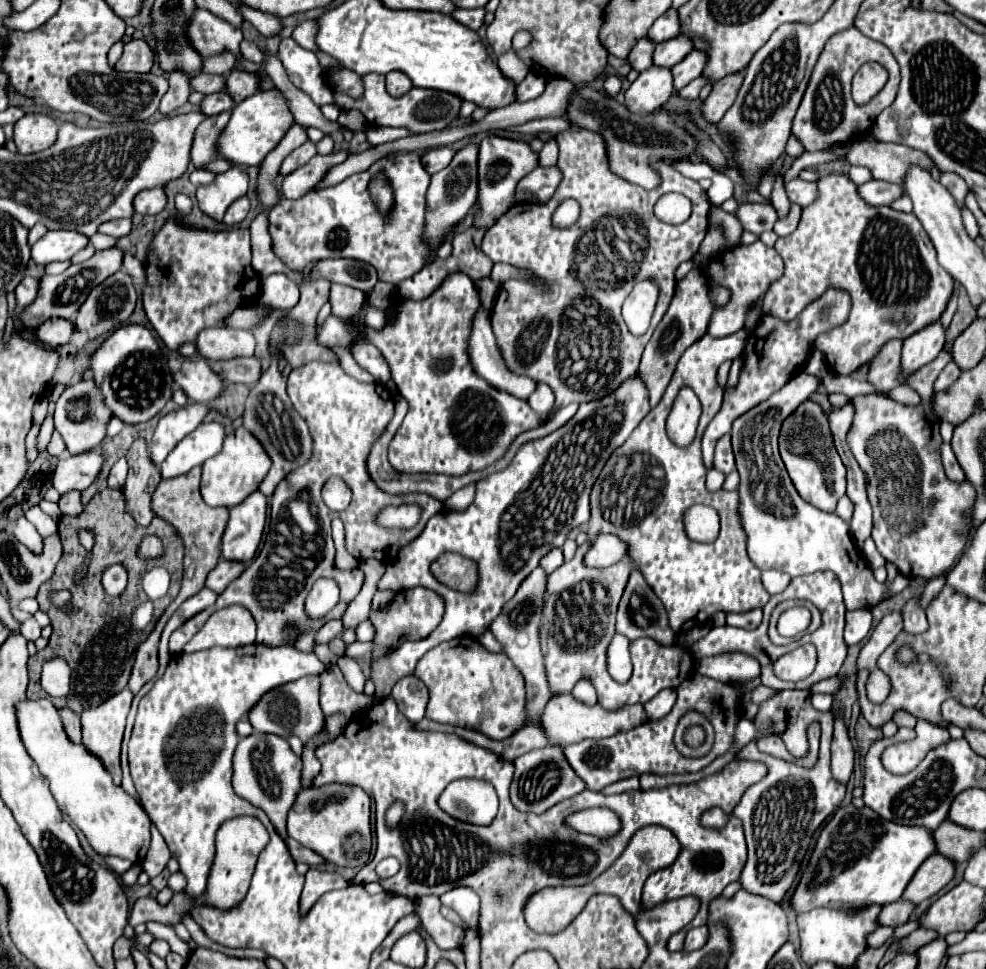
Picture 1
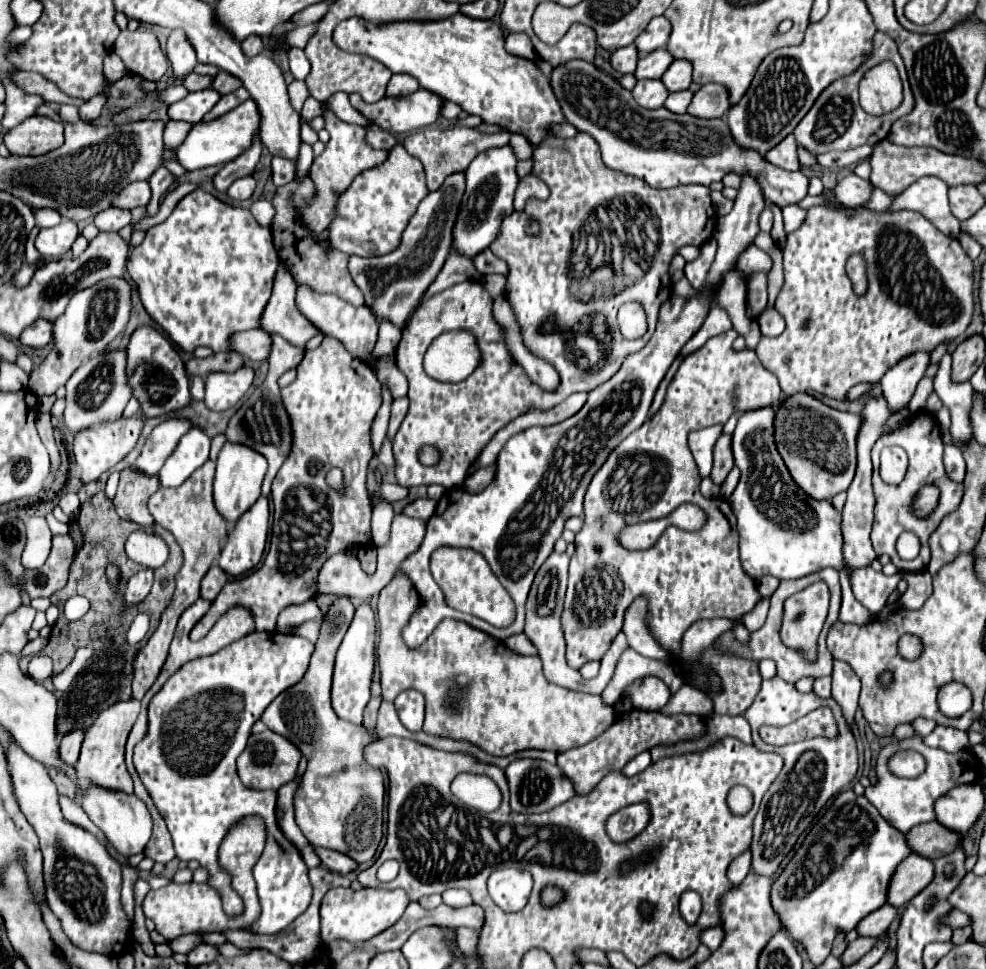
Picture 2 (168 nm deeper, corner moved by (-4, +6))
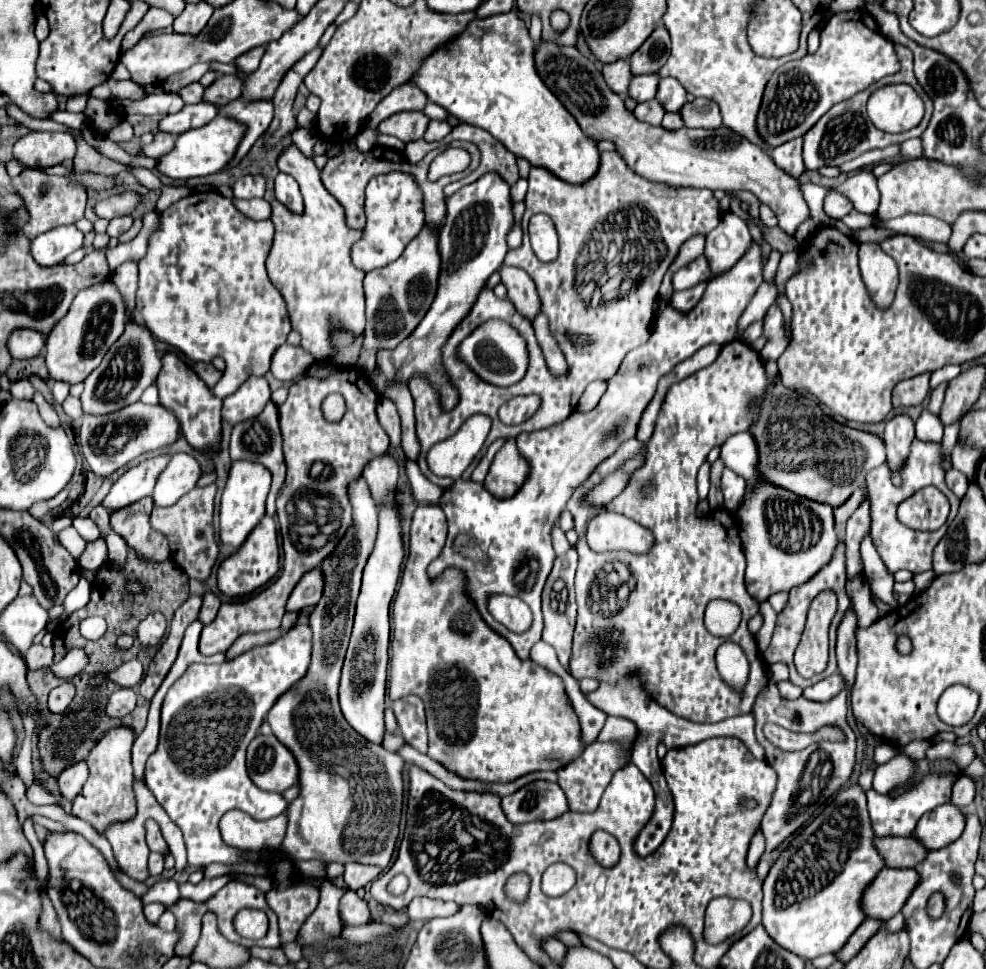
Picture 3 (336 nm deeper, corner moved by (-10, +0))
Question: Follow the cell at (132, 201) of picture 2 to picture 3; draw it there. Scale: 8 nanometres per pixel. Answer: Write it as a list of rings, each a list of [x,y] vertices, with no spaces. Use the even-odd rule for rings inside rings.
[[[124,192],[120,196],[110,196],[106,200],[100,200],[96,202],[94,206],[94,214],[98,218],[118,218],[118,216],[126,216],[126,214],[132,214],[132,210],[138,206],[140,202],[140,196],[136,192]]]

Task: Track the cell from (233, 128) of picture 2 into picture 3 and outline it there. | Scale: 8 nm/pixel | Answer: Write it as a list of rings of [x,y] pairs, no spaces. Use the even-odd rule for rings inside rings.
[[[218,114],[210,124],[204,124],[202,128],[194,128],[190,132],[178,134],[174,148],[166,152],[166,156],[158,158],[156,170],[172,180],[190,180],[190,178],[202,178],[202,176],[216,174],[234,158],[236,148],[242,140],[242,132],[244,132],[242,124]]]

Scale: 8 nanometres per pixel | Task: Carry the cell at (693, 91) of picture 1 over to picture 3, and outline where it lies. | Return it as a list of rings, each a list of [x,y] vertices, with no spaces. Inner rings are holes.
[[[666,112],[666,114],[664,114],[662,128],[666,128],[666,130],[678,130],[678,128],[682,128],[682,126],[684,126],[684,124],[682,124],[682,118],[680,118],[678,112]]]

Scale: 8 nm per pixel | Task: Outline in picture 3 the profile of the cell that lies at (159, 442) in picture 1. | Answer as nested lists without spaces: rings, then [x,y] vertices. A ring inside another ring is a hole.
[[[154,456],[132,468],[128,468],[112,486],[108,496],[102,500],[102,506],[112,514],[120,508],[126,508],[138,502],[144,496],[150,496],[156,484],[158,474],[168,464],[170,456]]]

